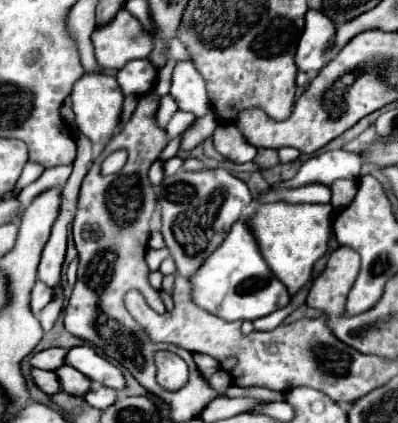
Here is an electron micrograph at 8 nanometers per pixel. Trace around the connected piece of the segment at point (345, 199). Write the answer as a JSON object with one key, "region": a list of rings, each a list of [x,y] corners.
{"region":[[[339,179],[339,181],[335,181],[331,185],[331,191],[333,191],[331,205],[335,209],[345,209],[345,205],[351,205],[351,201],[355,199],[357,183],[355,181],[349,181],[349,179]]]}

